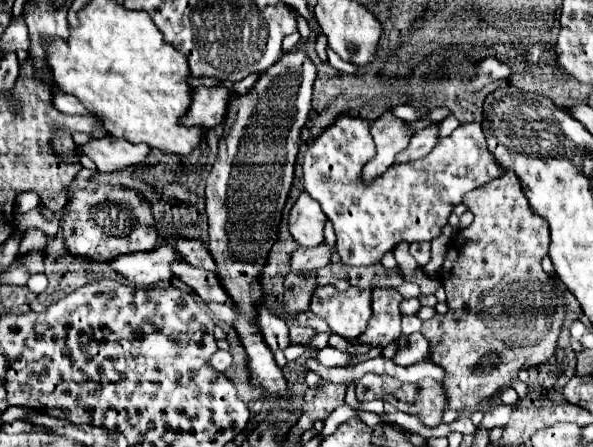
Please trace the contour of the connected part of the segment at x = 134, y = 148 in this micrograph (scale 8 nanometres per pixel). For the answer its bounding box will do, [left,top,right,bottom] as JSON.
[81,136,151,172]

